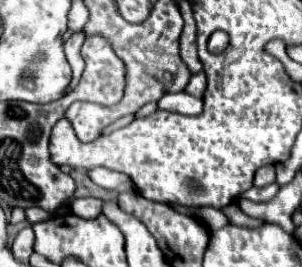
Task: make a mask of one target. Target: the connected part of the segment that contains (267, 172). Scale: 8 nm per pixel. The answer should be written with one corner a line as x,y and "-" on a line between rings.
273,165
257,169
257,173
255,173
255,185
257,187
265,187
265,185
269,185
273,181
275,181
275,167

